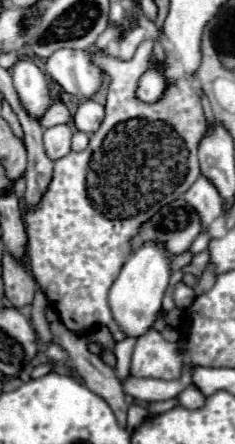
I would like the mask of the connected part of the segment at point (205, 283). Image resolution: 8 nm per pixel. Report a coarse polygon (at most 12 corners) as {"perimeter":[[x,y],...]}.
{"perimeter":[[206,268],[196,286],[196,294],[204,294],[214,286],[214,268]]}

